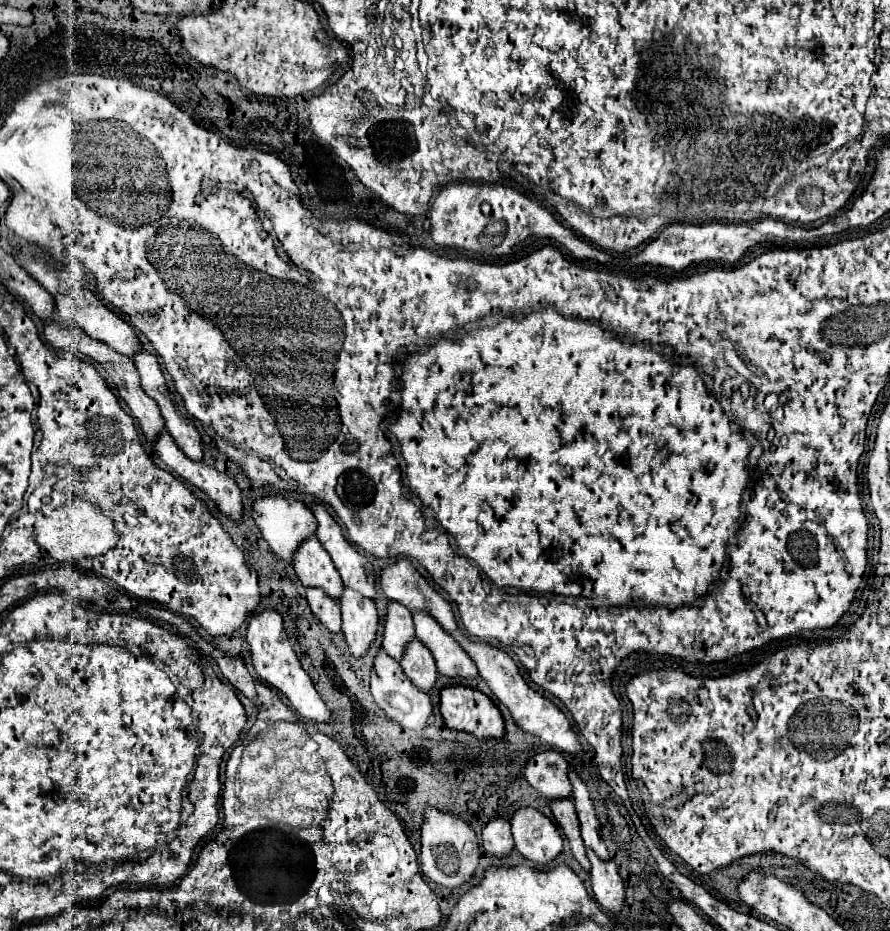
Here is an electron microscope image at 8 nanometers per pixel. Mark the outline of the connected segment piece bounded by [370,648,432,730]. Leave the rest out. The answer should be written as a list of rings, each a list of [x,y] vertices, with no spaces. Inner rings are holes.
[[[380,648],[378,656],[374,660],[374,668],[372,668],[372,686],[370,692],[376,700],[376,704],[386,712],[386,716],[390,720],[394,720],[396,724],[400,724],[402,728],[410,728],[410,730],[422,730],[426,726],[428,716],[432,714],[432,704],[426,692],[420,692],[414,684],[410,684],[410,680],[404,676],[402,666],[388,658],[388,654]]]

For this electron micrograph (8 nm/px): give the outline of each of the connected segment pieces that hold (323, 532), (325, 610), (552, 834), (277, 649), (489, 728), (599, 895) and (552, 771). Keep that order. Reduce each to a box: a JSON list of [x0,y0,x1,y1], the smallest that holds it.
[[312,504,376,600],[306,588,342,634],[512,808,562,864],[246,610,332,724],[440,686,504,740],[588,850,624,912],[526,750,572,802]]

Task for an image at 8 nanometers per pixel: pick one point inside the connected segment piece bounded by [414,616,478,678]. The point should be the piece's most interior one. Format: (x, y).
(452, 661)

